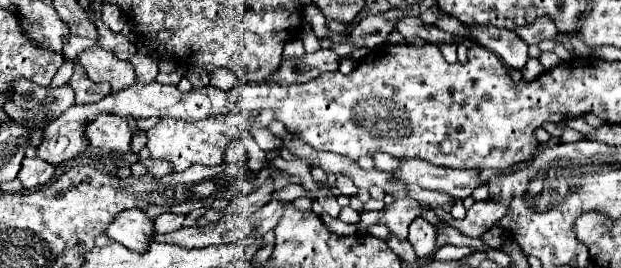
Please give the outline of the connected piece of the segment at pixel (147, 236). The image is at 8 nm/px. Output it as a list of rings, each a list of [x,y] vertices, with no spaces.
[[[129,209],[117,215],[117,219],[107,227],[105,235],[133,251],[145,251],[155,235],[155,221],[141,209]]]

